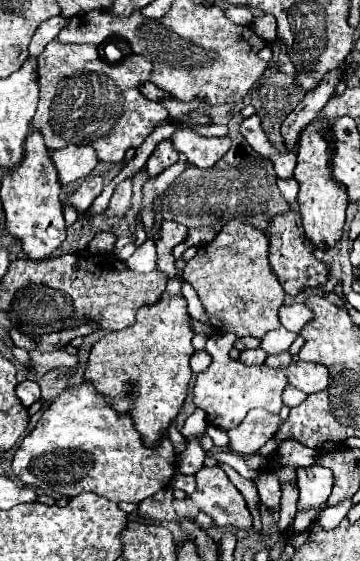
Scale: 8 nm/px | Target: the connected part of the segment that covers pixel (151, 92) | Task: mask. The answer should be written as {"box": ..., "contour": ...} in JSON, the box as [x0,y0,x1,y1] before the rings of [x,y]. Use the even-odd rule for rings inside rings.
{"box":[141,82,171,100],"contour":[[[147,82],[147,84],[143,84],[141,86],[141,92],[149,98],[149,100],[167,100],[167,98],[171,98],[171,94],[169,92],[165,92],[165,90],[159,90],[155,84],[151,84],[151,82]]]}

